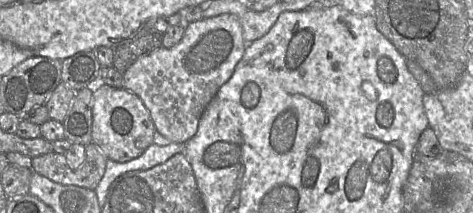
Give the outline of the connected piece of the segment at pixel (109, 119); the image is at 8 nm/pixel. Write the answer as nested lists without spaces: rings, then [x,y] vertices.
[[[103,84],[93,93],[92,143],[106,158],[128,162],[143,154],[154,143],[155,124],[142,100],[125,88]]]

